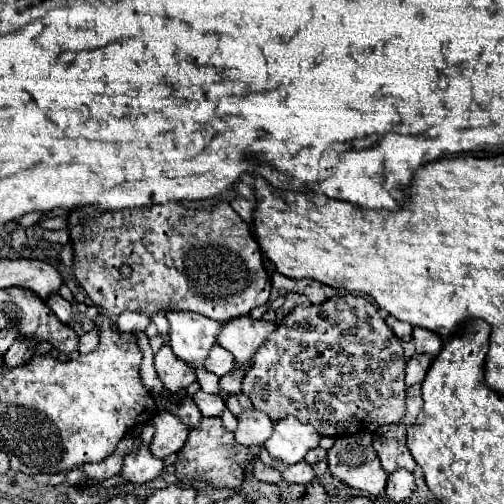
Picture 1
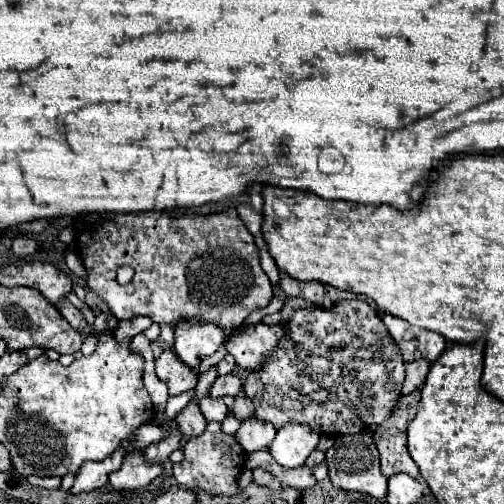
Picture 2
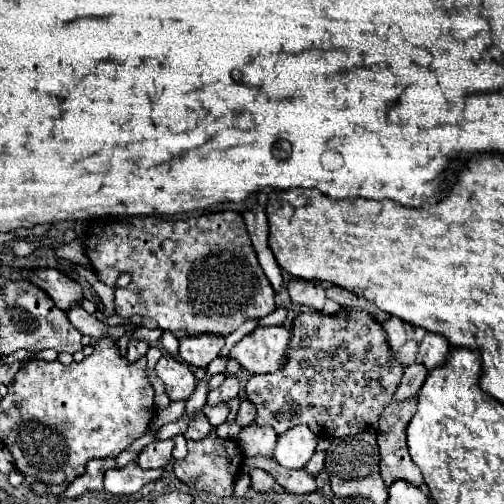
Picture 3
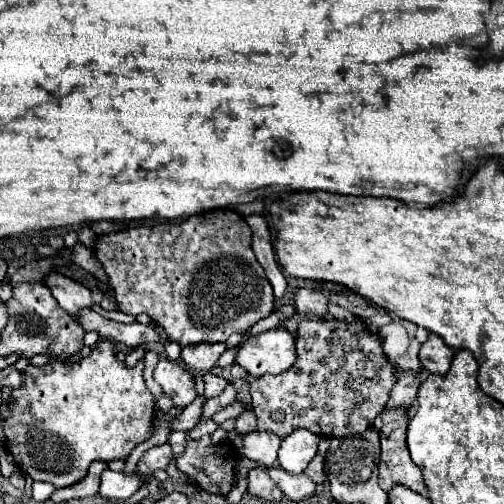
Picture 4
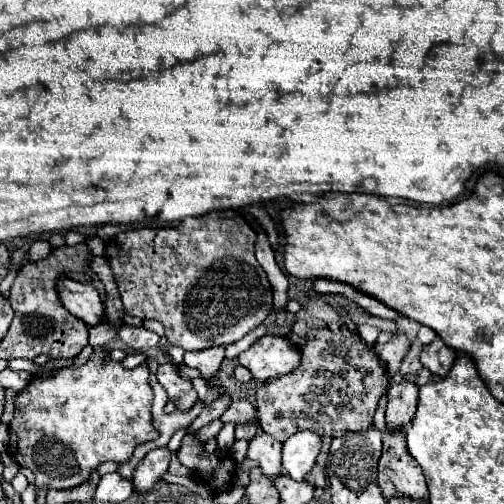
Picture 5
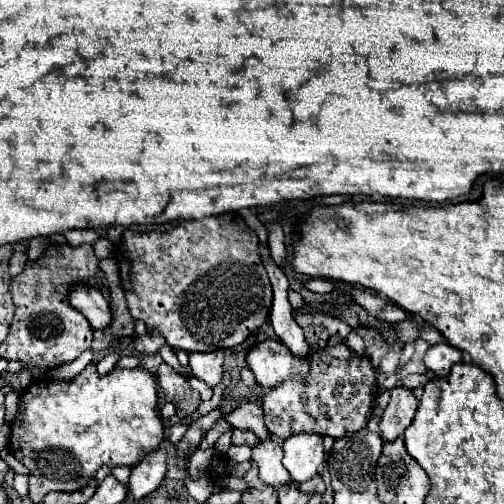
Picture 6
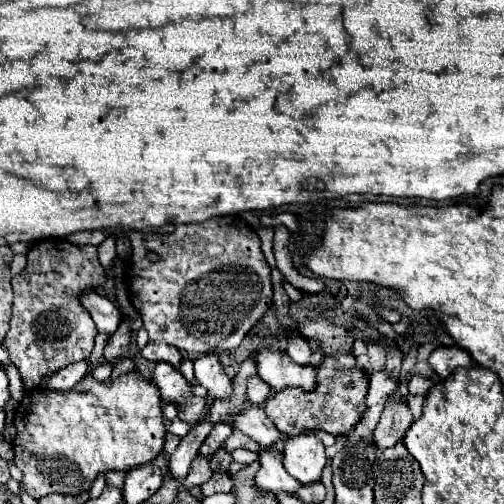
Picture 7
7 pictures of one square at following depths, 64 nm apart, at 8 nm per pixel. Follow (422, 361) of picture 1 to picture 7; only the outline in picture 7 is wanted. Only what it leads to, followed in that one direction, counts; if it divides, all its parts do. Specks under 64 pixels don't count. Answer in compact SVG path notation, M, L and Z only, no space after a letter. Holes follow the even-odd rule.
M392 402L382 412L382 418L372 436L372 446L378 452L384 452L386 448L396 446L404 438L410 424L412 424L412 416L408 406L402 402Z

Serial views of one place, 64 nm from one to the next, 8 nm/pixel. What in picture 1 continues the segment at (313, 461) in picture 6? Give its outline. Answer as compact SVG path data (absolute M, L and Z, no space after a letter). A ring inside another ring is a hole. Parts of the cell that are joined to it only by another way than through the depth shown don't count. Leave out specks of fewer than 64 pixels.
M286 416L274 424L274 434L264 448L274 460L290 466L304 460L306 452L316 448L320 438L322 436L310 424L302 424L294 416Z

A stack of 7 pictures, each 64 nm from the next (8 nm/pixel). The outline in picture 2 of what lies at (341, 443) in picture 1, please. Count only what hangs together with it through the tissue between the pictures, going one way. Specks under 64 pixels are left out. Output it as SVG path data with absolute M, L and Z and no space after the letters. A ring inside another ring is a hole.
M370 430L358 432L354 436L336 436L334 446L326 452L326 466L328 466L330 480L332 484L336 484L336 488L348 490L348 492L360 492L374 500L382 500L386 496L388 480L380 472L378 452L376 452L376 444Z

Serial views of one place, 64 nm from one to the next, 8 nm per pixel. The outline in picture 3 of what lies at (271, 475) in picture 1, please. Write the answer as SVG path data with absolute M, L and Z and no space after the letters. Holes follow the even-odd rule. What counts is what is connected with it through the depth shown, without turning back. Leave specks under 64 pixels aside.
M252 470L250 478L252 478L252 488L256 492L276 492L276 494L284 492L280 488L280 484L276 484L276 480L272 476L268 476L264 470Z

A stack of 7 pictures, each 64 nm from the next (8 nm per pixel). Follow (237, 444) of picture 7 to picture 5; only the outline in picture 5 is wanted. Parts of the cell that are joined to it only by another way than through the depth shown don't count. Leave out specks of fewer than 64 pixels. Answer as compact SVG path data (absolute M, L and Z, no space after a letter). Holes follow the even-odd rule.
M238 424L236 426L236 440L252 440L256 436L258 424Z

